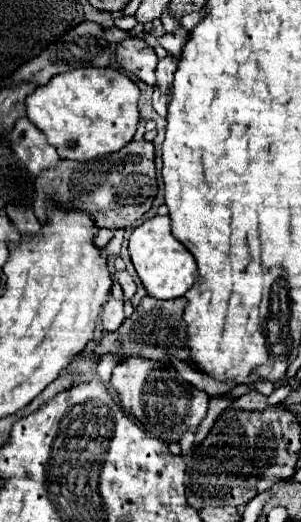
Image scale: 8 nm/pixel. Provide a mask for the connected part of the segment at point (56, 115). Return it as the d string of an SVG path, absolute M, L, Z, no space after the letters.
M82 67L76 71L68 71L64 75L54 75L46 85L36 87L36 91L26 99L26 113L28 119L44 133L46 141L58 149L60 159L88 161L98 155L120 151L124 143L132 141L138 125L138 97L140 89L128 75L112 67Z

